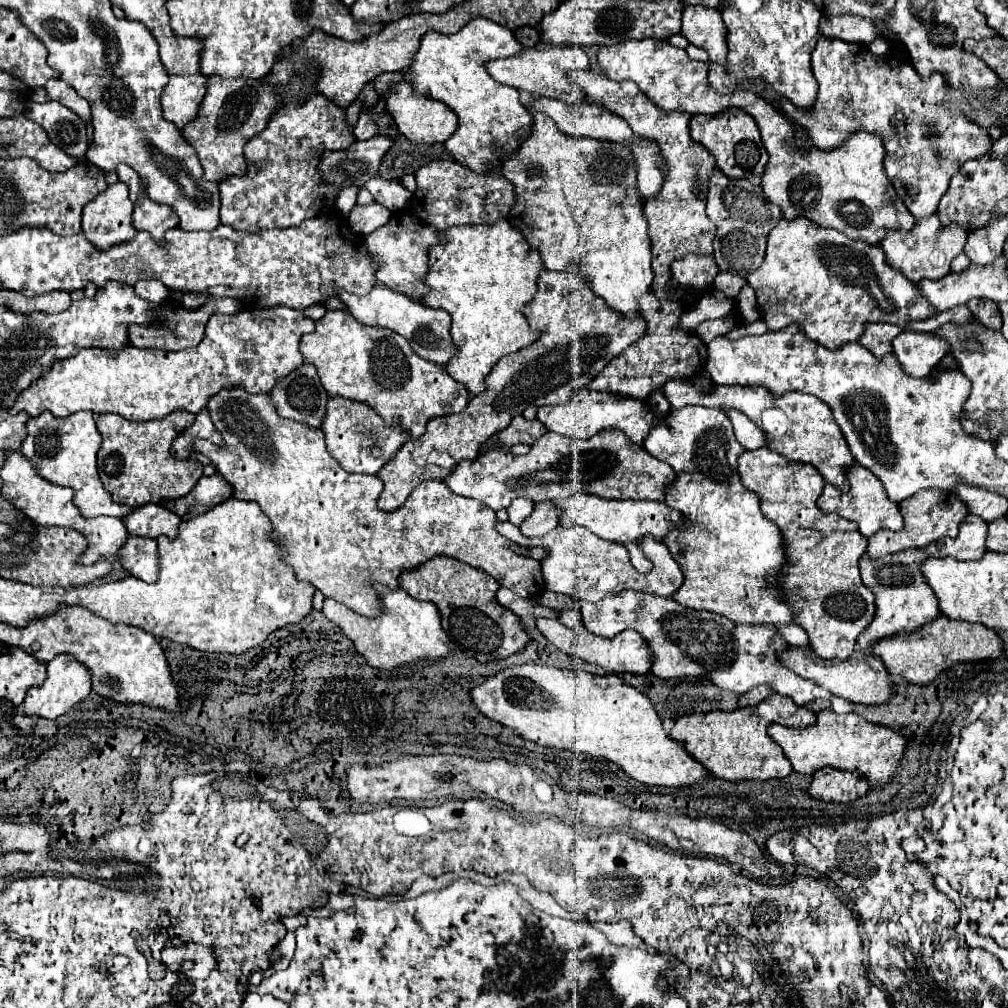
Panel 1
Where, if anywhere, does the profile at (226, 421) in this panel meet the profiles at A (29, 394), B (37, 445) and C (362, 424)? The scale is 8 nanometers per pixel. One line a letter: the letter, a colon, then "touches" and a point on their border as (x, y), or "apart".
A: touches (231, 388)
B: apart
C: touches (338, 460)

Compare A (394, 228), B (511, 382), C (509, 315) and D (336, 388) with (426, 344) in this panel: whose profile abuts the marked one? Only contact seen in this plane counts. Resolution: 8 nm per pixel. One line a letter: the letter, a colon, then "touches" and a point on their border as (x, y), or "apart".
A: touches (397, 290)
B: apart
C: touches (449, 328)
D: touches (398, 334)

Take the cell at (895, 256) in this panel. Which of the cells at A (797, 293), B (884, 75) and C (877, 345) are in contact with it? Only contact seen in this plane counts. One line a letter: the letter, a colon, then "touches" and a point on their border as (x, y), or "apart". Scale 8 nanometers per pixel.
A: touches (894, 267)
B: touches (925, 217)
C: apart

